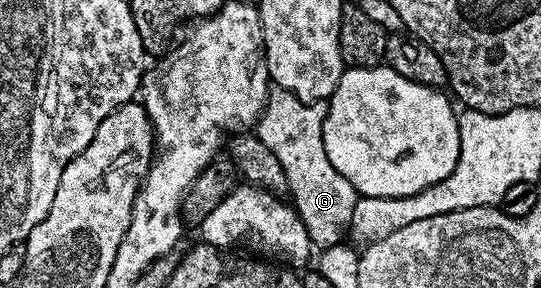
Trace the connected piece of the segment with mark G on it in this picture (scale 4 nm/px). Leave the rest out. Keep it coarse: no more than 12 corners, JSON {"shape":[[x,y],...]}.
{"shape":[[271,84],[254,133],[322,251],[360,198],[326,155],[327,100]]}

